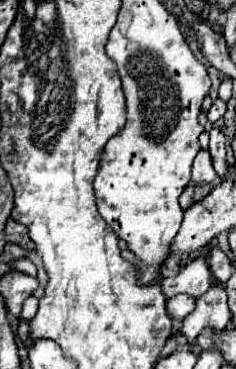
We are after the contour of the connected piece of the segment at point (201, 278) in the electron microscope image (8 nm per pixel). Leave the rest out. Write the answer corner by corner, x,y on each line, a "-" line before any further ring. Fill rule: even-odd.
198,258
186,266
180,268
178,276
174,278
166,278
162,282
162,292
166,298
172,298
176,294
190,294
194,298
200,298
210,286
212,282
216,282
216,278
212,276
206,258

